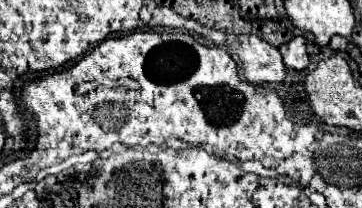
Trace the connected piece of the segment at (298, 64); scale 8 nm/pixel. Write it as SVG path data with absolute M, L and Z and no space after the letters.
M296 37L292 39L290 43L284 43L278 47L282 59L284 59L284 65L288 69L304 69L308 67L308 51L306 51L306 39L304 37Z

